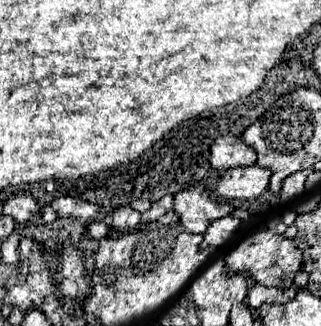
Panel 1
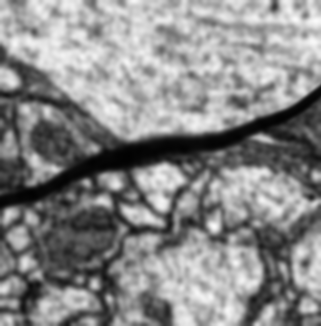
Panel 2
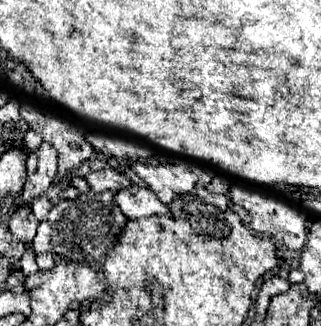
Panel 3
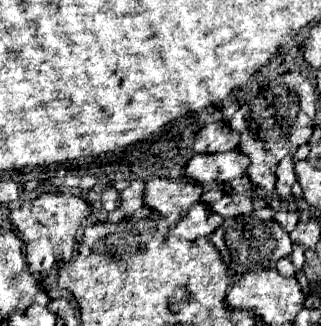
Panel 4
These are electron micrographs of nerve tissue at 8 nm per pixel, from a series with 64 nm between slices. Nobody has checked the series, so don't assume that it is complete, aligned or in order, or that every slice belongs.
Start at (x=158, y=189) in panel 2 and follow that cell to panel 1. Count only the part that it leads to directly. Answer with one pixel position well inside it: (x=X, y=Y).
(x=197, y=211)

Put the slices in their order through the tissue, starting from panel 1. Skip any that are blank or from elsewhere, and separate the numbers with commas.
1, 4, 3, 2

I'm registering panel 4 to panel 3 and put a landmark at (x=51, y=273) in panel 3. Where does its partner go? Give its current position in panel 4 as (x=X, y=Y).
(x=275, y=286)

